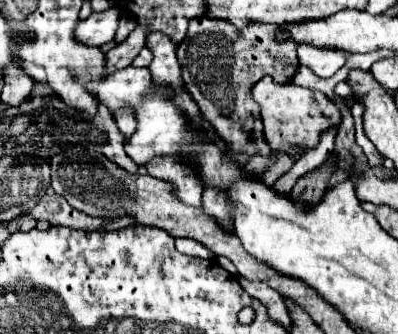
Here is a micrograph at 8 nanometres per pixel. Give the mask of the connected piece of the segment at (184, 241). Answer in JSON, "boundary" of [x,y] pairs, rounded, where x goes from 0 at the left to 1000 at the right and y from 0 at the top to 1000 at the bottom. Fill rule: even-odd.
{"boundary":[[[442,713],[440,737],[447,751],[467,757],[467,763],[482,763],[482,769],[503,769],[503,775],[533,775],[530,751],[518,751],[518,740],[508,740],[503,728],[492,728],[485,716],[472,713]]]}

